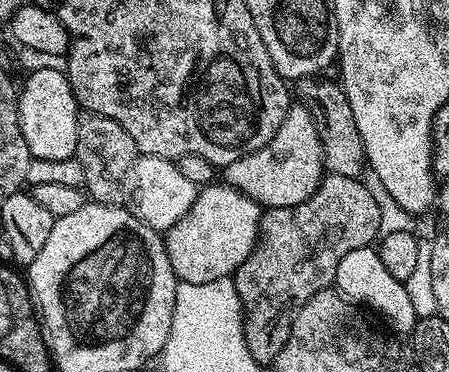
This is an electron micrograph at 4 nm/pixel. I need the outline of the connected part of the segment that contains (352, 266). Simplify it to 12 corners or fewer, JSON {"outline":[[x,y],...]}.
{"outline":[[375,245],[338,264],[334,286],[400,336],[417,317]]}

